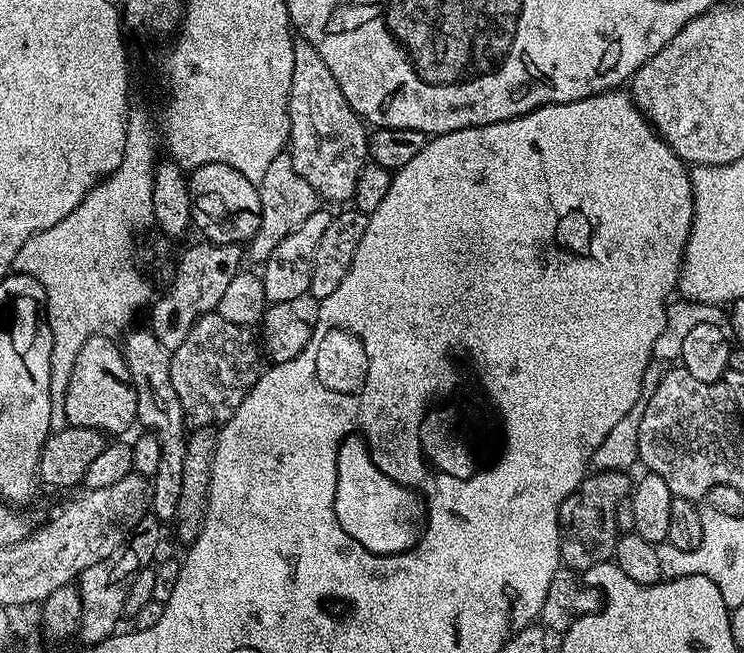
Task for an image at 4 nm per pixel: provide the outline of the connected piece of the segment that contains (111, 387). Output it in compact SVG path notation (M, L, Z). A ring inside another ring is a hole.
M95 336L78 350L64 395L64 413L74 428L93 428L105 434L124 432L137 423L136 391L121 345L110 336Z

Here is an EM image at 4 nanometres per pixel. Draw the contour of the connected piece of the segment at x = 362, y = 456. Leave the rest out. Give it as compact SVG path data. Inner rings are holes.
M359 434L346 436L340 443L336 466L342 470L342 483L334 490L332 505L334 514L340 518L342 530L349 532L356 544L361 544L376 556L409 552L421 535L422 521L426 516L421 497L378 470L364 437Z

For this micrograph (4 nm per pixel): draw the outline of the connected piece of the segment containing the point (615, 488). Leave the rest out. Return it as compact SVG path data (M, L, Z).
M627 471L601 472L599 475L589 474L570 494L570 498L566 498L566 502L562 502L562 510L560 511L560 558L563 567L573 568L578 574L586 574L590 570L590 566L609 563L615 557L616 537L618 535L616 526L618 506L623 500L629 499L634 487L633 477L630 478L628 475Z

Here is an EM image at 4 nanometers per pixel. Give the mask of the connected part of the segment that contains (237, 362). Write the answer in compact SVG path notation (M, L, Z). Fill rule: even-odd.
M219 312L200 316L180 347L173 349L171 358L171 382L182 403L185 421L193 427L220 426L233 416L234 410L244 401L246 394L256 384L262 371L262 350L259 341L247 325L229 322Z

